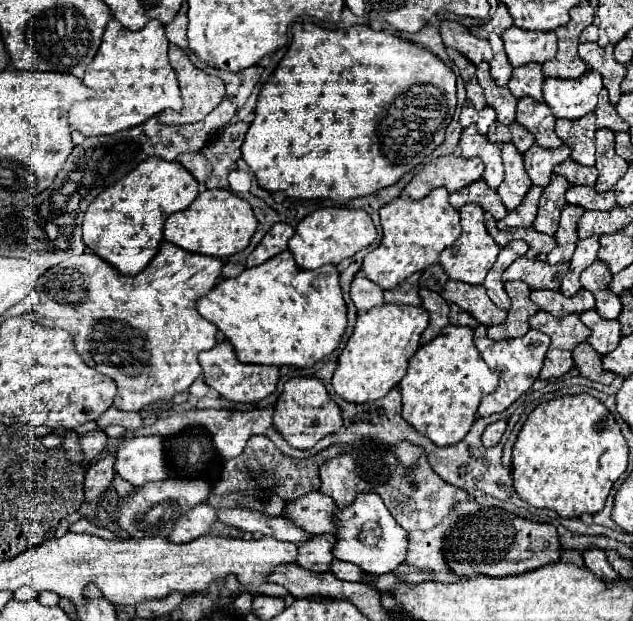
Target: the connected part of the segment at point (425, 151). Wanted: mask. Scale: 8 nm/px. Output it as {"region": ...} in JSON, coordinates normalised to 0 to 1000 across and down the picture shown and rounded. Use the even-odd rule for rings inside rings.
{"region":[[[472,35],[460,42],[463,68],[450,87],[450,93],[441,100],[431,122],[412,138],[409,145],[409,164],[403,174],[403,193],[397,196],[387,229],[381,235],[384,258],[393,264],[393,271],[403,277],[406,293],[412,303],[434,309],[444,306],[460,319],[520,319],[529,325],[548,325],[567,316],[592,312],[602,303],[611,303],[624,296],[640,277],[656,271],[671,251],[678,251],[703,222],[703,206],[709,203],[716,180],[719,180],[719,119],[709,106],[703,106],[687,87],[678,81],[633,64],[611,52],[592,52],[583,42],[555,42],[531,48],[518,48],[507,42],[498,42],[491,35]]]}

